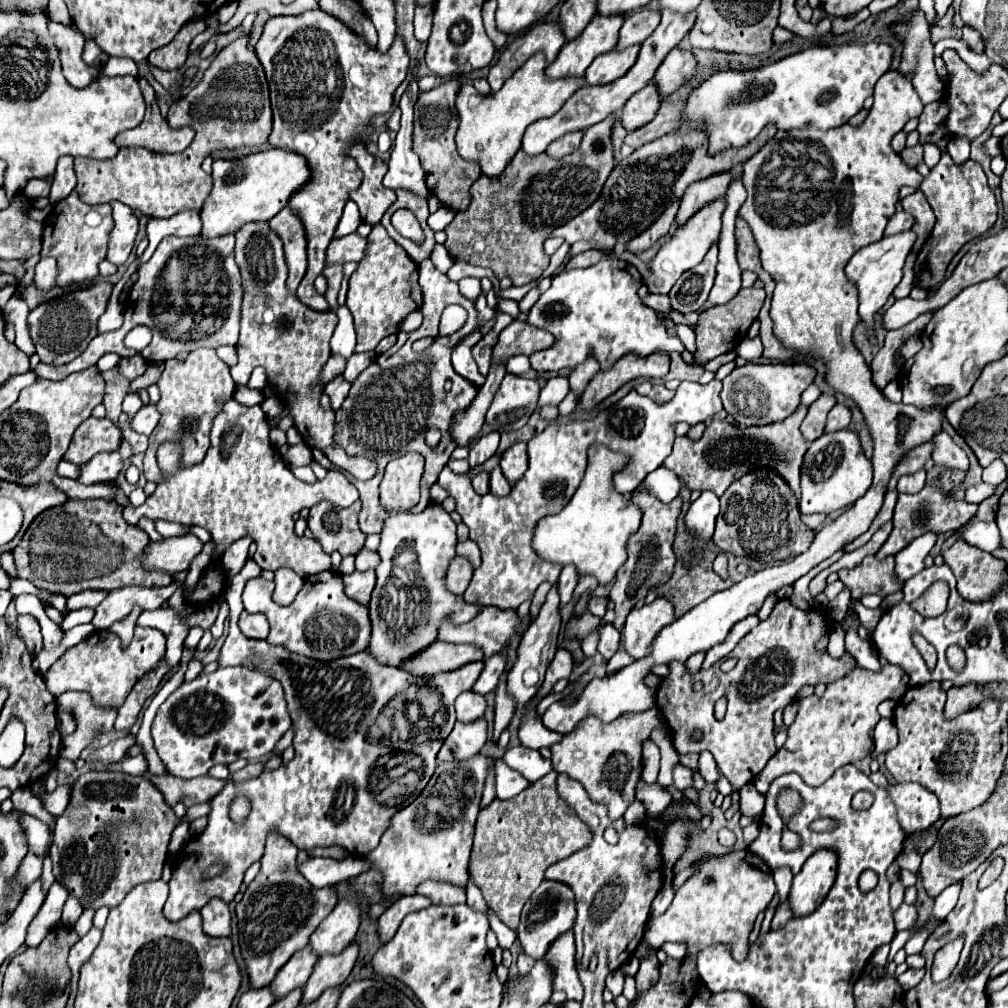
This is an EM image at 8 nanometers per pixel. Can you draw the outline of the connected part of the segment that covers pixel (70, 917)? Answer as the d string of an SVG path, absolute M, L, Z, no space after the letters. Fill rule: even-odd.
M68 898L66 904L64 904L64 912L62 912L62 922L68 924L68 926L74 926L76 920L80 918L82 914L82 906L78 904L78 900L74 898Z

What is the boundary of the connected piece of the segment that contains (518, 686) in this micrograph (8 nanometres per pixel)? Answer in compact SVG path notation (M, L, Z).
M552 586L552 590L548 592L548 598L538 614L538 618L528 626L528 630L524 632L520 644L518 644L518 656L516 656L516 662L514 666L510 668L508 672L508 678L506 678L506 688L508 688L508 694L512 696L512 700L516 704L528 704L534 694L538 692L538 688L542 686L544 682L544 674L556 654L556 646L558 646L558 632L560 632L560 612L558 612L558 592L556 592L556 586Z

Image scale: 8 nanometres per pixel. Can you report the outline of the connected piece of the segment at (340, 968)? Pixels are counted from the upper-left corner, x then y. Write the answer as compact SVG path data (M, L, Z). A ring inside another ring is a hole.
M352 942L346 952L340 952L338 956L322 956L314 964L314 970L304 986L302 992L302 1004L310 1004L320 998L320 994L328 988L338 988L348 978L354 962L358 958L358 946Z

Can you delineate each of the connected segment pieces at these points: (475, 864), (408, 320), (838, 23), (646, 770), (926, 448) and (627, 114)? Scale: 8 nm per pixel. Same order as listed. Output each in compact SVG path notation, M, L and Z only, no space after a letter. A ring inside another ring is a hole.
M556 772L532 782L510 800L494 800L480 810L470 852L470 880L482 890L494 914L518 934L520 912L544 880L544 870L590 842L590 830L556 796Z
M415 310L414 312L408 314L402 324L398 326L399 331L411 332L417 329L421 325L422 313L420 310Z
M868 8L860 10L860 12L854 14L854 16L838 16L838 18L832 20L832 32L834 32L834 34L850 32L850 30L854 30L856 24L860 24L862 20L866 20L868 16L870 16L870 10L868 10Z
M646 740L642 744L642 772L641 778L648 784L656 782L660 768L660 750L652 740Z
M926 442L918 448L914 448L914 452L910 452L910 456L906 456L906 460L902 460L902 464L898 464L898 468L894 470L894 476L888 483L887 490L896 490L898 478L904 474L914 474L918 470L924 468L926 460L932 458L932 442Z
M650 80L646 88L642 88L638 94L634 94L622 108L622 124L626 130L640 128L642 124L650 122L652 116L658 112L658 104L662 102L662 96L658 92L658 86Z

